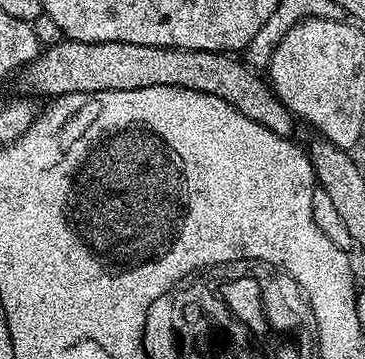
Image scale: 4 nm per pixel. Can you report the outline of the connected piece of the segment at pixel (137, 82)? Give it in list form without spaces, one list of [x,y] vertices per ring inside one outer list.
[[[59,38],[56,44],[42,49],[38,59],[24,71],[25,82],[33,90],[54,98],[74,92],[108,92],[109,90],[141,90],[145,86],[177,86],[213,94],[229,106],[241,110],[245,118],[261,122],[273,134],[287,138],[292,135],[296,117],[281,103],[274,88],[258,71],[247,66],[242,59],[231,54],[189,50],[188,48],[162,48],[141,46],[133,42],[81,42]]]

